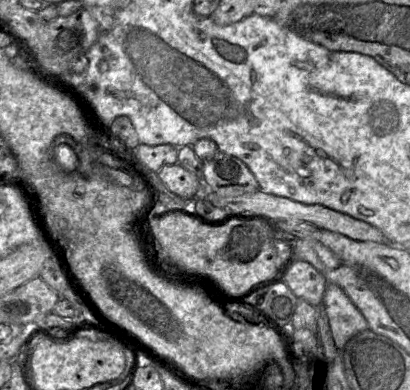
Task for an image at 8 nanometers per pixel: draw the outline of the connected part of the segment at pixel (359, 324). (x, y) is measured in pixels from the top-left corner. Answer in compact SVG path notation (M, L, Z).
M328 284L322 306L328 317L335 345L340 350L344 349L353 336L369 328L363 314L337 285Z

